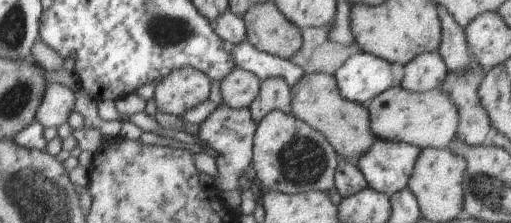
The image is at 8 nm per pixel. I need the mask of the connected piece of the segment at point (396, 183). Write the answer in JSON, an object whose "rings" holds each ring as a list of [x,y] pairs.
{"rings":[[[375,139],[369,150],[365,154],[359,155],[353,162],[362,171],[367,187],[384,193],[389,198],[394,192],[405,188],[419,151],[419,147],[407,143]]]}

